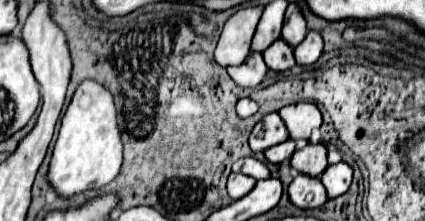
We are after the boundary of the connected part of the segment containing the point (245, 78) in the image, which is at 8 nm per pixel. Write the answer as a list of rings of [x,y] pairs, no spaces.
[[[252,51],[246,57],[246,61],[240,63],[240,67],[228,67],[228,75],[240,87],[258,87],[262,83],[262,79],[266,77],[266,71],[268,71],[268,67],[266,67],[262,55],[256,51]]]

